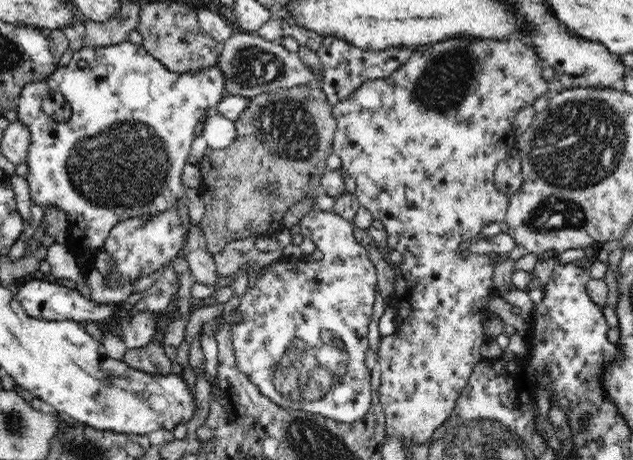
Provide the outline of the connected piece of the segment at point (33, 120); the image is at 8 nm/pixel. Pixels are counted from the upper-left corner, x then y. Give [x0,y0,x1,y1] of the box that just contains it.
[16,41,225,271]

